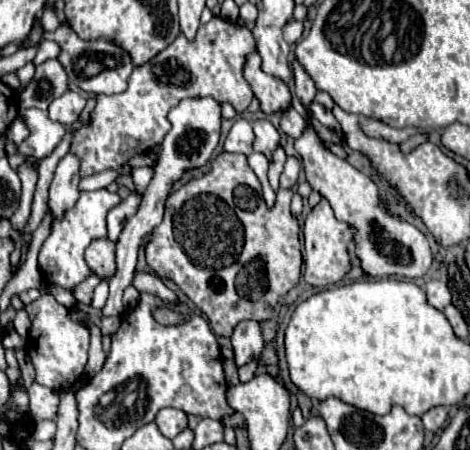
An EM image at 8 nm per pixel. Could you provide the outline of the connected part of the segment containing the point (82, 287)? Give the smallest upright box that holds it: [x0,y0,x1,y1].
[74,275,100,305]

